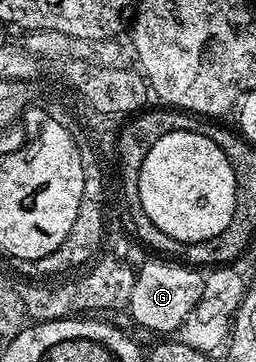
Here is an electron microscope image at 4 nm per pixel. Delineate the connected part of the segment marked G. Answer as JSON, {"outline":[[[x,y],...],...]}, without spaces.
{"outline":[[[154,257],[137,268],[132,285],[132,301],[128,314],[135,324],[147,327],[150,331],[177,332],[178,326],[192,313],[196,301],[200,301],[203,272],[190,265],[178,261],[167,261],[162,257]]]}

